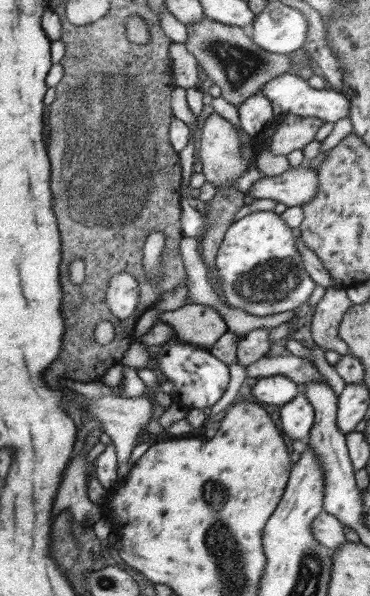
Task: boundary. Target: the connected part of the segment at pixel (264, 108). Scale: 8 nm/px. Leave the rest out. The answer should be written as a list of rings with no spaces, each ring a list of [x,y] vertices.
[[[257,91],[246,97],[237,108],[239,127],[251,138],[258,137],[263,130],[267,130],[274,113],[271,109],[271,102],[267,96]]]

